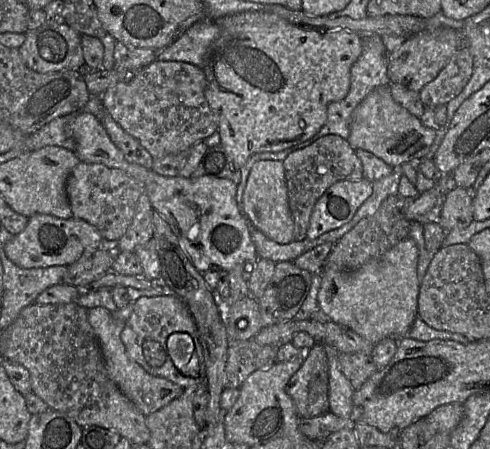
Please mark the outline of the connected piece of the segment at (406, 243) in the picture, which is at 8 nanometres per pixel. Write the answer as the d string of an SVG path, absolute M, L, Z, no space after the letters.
M407 237L354 271L322 272L317 297L319 308L330 321L355 332L374 345L385 338L398 340L405 337L418 317L418 257L419 250L415 242Z

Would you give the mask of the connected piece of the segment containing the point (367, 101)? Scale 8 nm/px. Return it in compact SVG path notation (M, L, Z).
M388 86L371 91L354 109L347 139L354 149L363 149L382 159L391 167L416 163L424 158L436 138L436 130L425 127L421 120L399 105Z

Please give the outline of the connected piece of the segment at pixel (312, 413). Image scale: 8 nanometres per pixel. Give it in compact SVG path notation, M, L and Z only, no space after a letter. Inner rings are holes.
M317 343L305 351L300 369L291 377L286 392L301 418L313 418L329 411L329 361L326 346Z

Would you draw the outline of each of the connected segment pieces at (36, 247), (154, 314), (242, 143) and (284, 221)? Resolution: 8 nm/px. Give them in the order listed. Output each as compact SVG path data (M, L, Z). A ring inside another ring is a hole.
M35 214L29 218L26 228L4 246L6 256L25 269L69 266L82 257L89 257L102 245L98 230L82 219L60 219L47 214Z
M177 295L140 297L133 303L133 311L126 321L120 337L129 358L153 376L167 379L184 390L206 379L205 360L198 340L196 323L185 302ZM177 332L188 333L193 339L200 364L197 377L182 375L168 354L167 339L171 334Z
M248 10L229 14L216 19L215 22L219 27L219 36L214 41L209 58L203 67L207 80L205 98L210 108L219 116L218 132L221 139L220 145L233 161L242 167L253 154L280 152L296 146L318 133L327 119L328 105L344 99L349 92L351 67L363 51L362 37L355 32L344 29L316 30L300 28L274 13L261 10Z
M260 160L253 164L242 195L243 215L267 238L279 243L293 241L294 221L289 208L283 161Z

